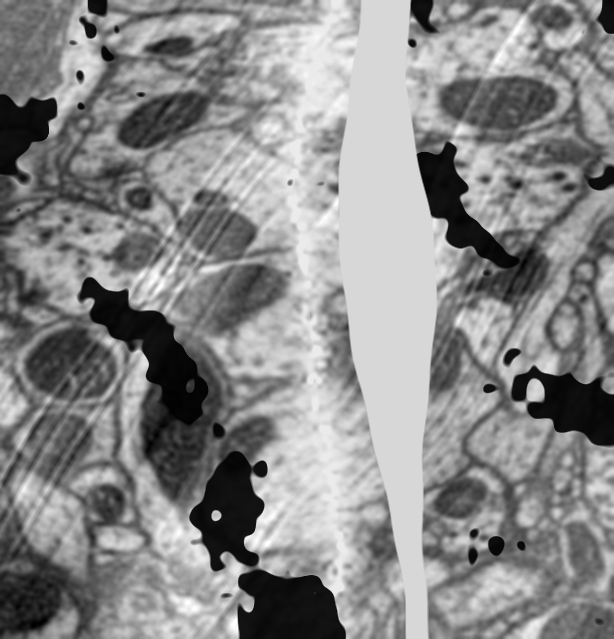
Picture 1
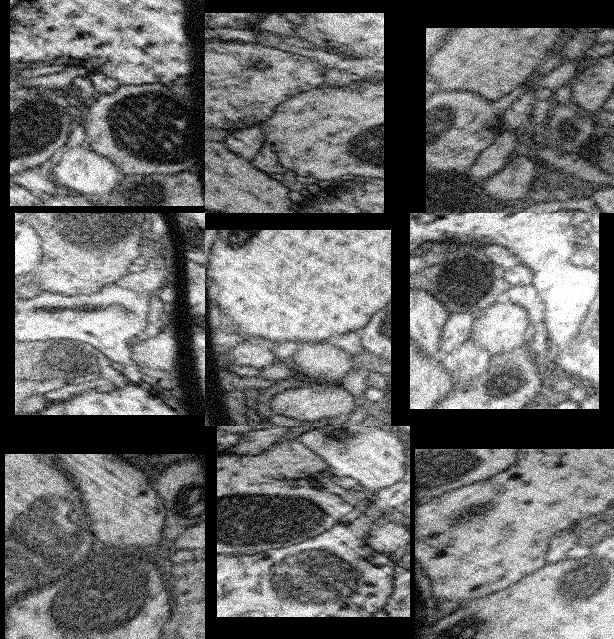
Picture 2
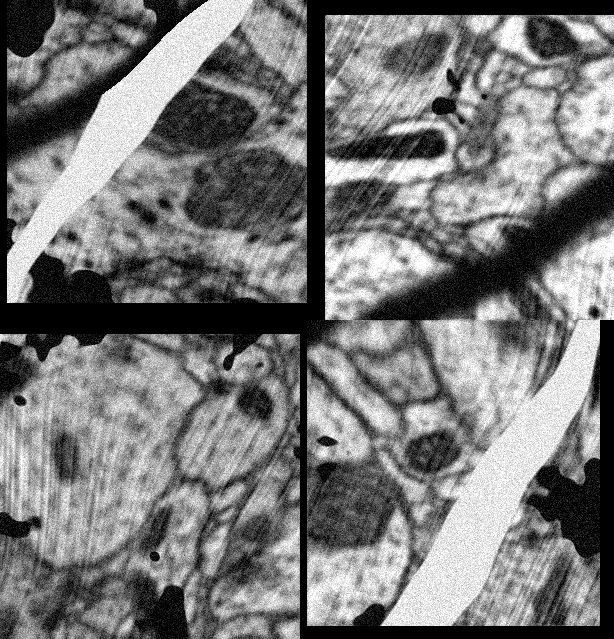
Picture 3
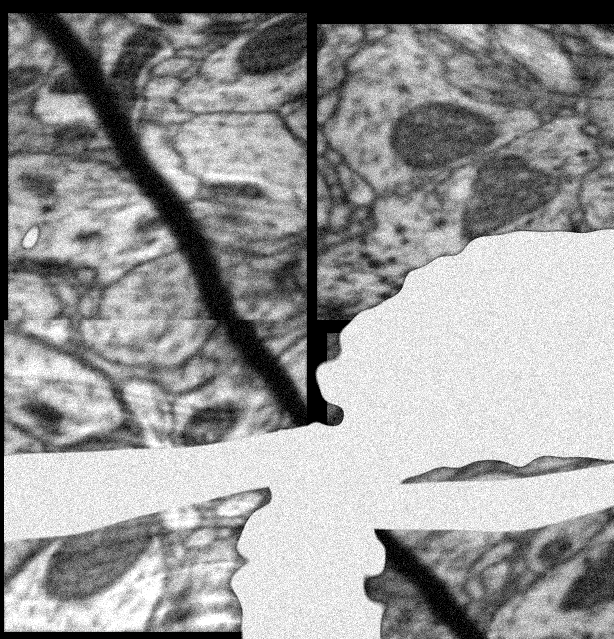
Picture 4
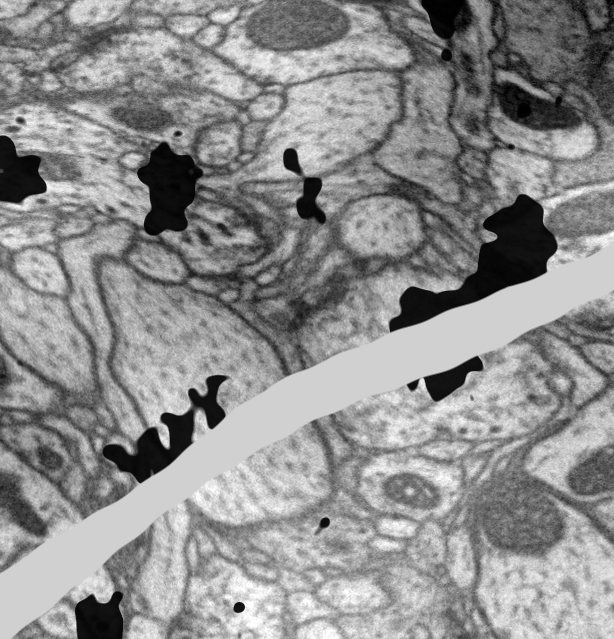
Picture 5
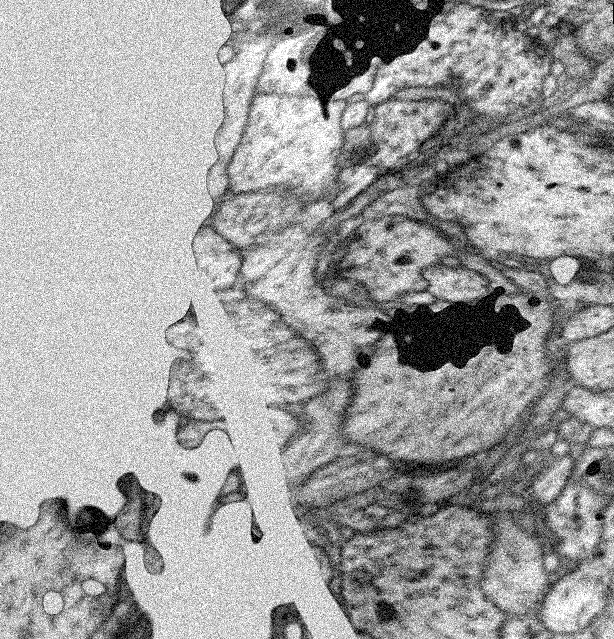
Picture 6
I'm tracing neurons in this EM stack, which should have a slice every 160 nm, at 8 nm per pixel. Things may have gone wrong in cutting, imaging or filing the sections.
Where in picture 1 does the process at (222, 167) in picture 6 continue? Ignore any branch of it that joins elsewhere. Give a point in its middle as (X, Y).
(136, 198)

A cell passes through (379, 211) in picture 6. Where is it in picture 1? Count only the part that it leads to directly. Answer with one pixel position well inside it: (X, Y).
(229, 198)

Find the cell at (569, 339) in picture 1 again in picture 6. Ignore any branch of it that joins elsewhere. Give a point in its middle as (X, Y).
(593, 320)

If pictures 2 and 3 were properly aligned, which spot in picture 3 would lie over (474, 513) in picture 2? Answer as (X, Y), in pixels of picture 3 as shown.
(584, 245)

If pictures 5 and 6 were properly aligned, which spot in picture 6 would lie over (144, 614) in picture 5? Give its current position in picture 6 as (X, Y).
(522, 583)

